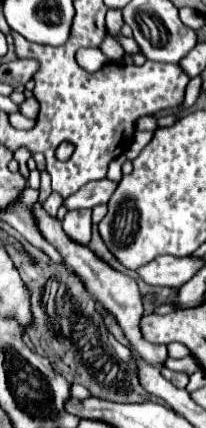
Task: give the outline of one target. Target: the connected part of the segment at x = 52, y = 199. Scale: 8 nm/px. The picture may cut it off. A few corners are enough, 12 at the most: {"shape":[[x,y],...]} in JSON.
{"shape":[[56,191],[44,201],[44,209],[56,215],[62,205],[62,195]]}

